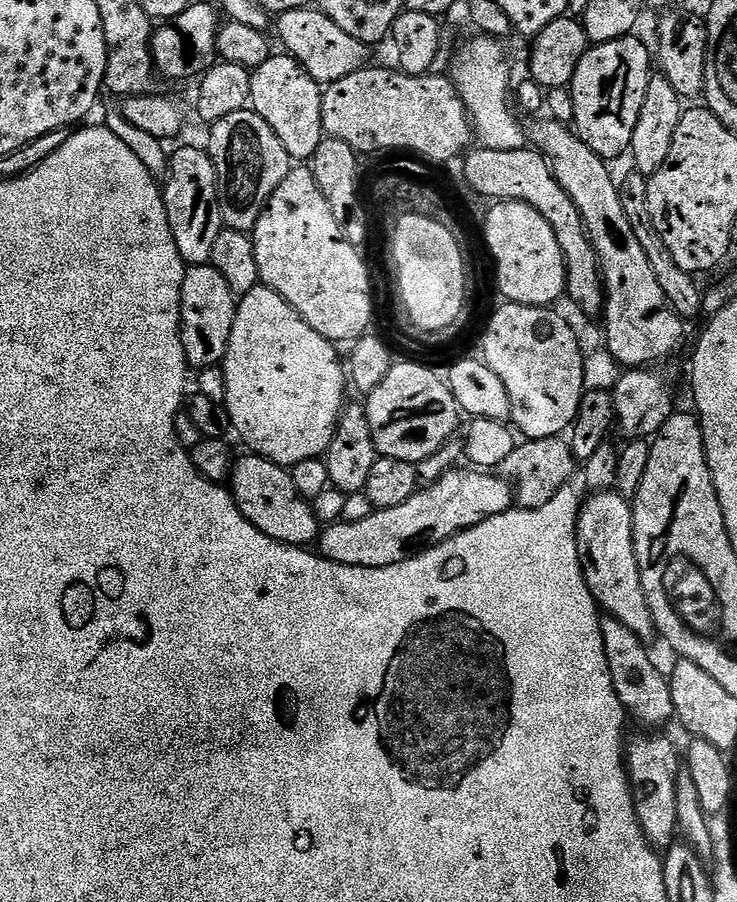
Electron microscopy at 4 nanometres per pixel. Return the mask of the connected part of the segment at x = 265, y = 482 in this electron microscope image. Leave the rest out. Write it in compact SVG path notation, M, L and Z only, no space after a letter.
M247 454L240 461L238 459L231 465L230 491L236 499L238 510L262 534L274 538L283 544L295 544L297 546L308 546L319 537L322 525L313 512L313 505L294 490L294 482L289 469L281 464L275 464L266 459L265 456Z

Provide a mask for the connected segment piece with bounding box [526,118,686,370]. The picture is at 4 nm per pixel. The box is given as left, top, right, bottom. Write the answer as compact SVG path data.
M540 118L526 128L527 139L531 147L541 152L552 166L552 173L557 182L570 194L574 206L578 206L578 214L584 223L588 241L592 243L592 251L600 266L600 275L604 285L604 336L608 339L606 351L625 369L648 368L656 366L659 360L672 356L680 348L684 340L685 321L672 308L672 303L662 292L658 278L654 274L654 266L650 266L650 258L646 258L646 250L642 250L642 242L638 242L638 234L634 234L630 218L626 218L626 210L622 206L620 184L612 177L609 161L602 159L586 142L582 142L575 131L567 124L560 124L551 118Z

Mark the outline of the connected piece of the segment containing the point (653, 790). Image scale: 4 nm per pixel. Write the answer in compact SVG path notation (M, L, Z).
M642 734L627 741L626 744L626 767L628 770L628 781L632 783L632 790L636 802L636 813L638 822L646 834L646 838L657 849L664 850L677 839L678 836L678 811L677 799L675 797L676 776L682 769L682 760L676 757L676 748L667 740L664 734Z

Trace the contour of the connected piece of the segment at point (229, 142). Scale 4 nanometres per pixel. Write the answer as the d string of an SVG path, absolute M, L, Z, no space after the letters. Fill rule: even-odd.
M251 110L230 114L230 118L222 118L217 124L211 125L209 132L212 133L208 136L206 151L214 162L224 227L251 234L256 228L258 218L264 213L264 207L268 204L269 198L274 194L274 190L282 186L282 182L292 171L294 161L286 154L286 146L278 142L278 134L274 134L274 130L270 130L266 122L262 122L258 113Z

